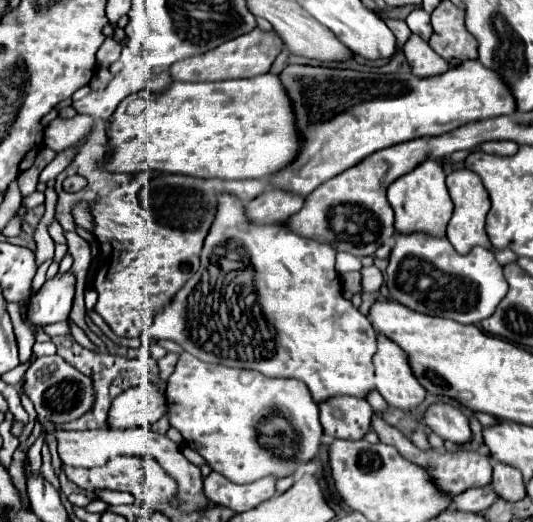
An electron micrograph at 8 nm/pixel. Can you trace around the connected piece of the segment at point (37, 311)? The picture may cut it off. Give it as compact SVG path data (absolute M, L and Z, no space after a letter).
M69 272L57 274L55 278L47 280L43 288L29 302L27 322L31 326L45 328L49 324L67 320L71 312L73 292L75 286L73 286L73 276Z

